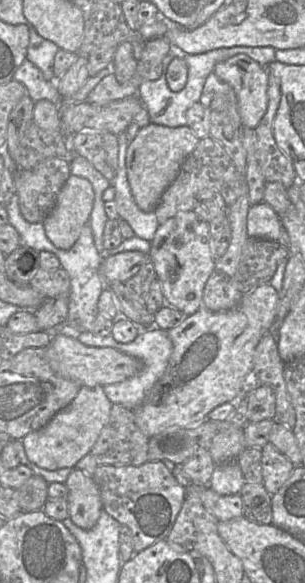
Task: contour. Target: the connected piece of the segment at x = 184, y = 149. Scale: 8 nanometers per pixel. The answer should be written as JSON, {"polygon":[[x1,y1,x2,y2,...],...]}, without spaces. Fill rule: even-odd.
{"polygon":[[149,124,143,126,131,140,126,150,127,178,133,198,144,212,153,212,163,193,176,179,186,157,199,142,193,131,187,127,166,127]]}

